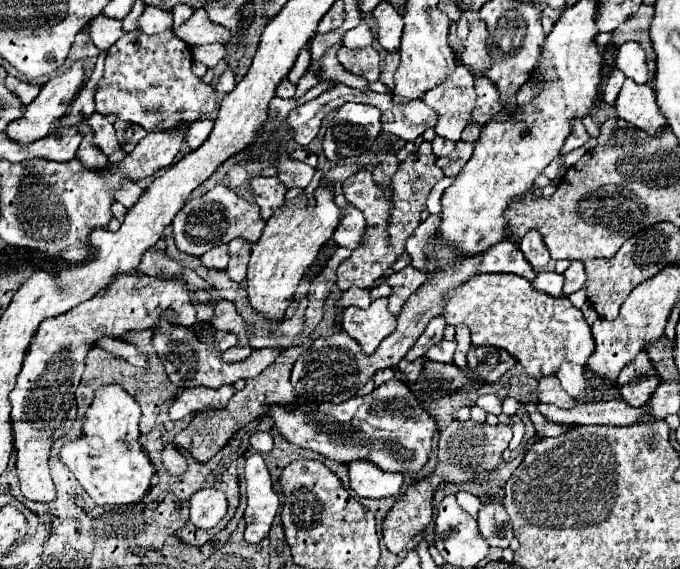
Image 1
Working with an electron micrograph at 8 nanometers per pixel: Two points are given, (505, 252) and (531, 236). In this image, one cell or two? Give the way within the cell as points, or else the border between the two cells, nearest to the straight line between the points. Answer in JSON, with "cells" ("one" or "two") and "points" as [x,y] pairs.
{"cells":"two","points":[[518,241],[520,249],[522,250],[524,257],[526,257],[527,262],[530,262],[531,266],[538,272]]}

